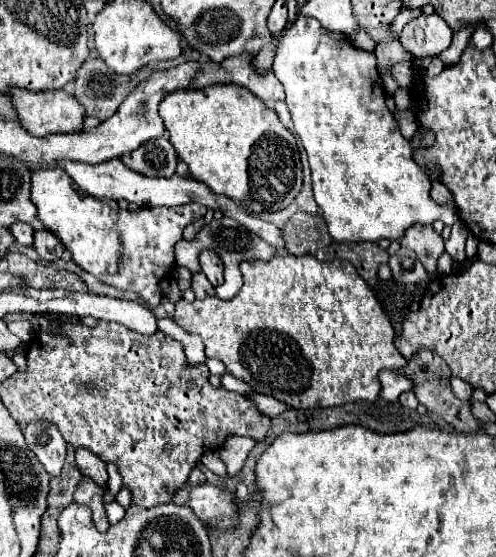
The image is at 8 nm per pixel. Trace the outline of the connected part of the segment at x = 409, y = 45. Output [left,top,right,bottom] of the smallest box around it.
[399,16,451,58]

